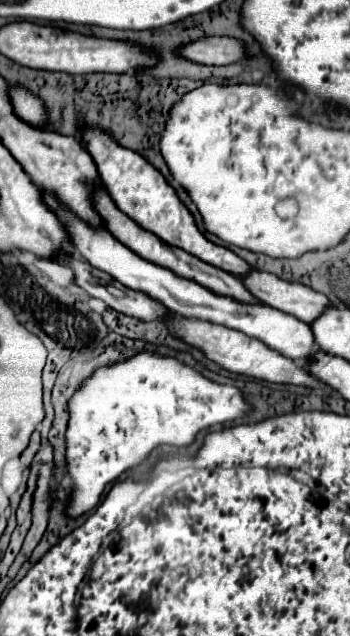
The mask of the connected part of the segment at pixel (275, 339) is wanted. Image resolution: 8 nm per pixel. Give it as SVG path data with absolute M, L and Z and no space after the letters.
M44 195L44 199L46 199L46 203L50 203L50 209L56 211L56 215L60 215L62 223L66 223L66 227L70 227L70 231L74 231L74 247L78 247L78 253L90 265L94 265L100 271L106 271L108 275L118 279L122 285L148 293L150 297L154 297L156 301L166 305L170 311L174 311L176 315L182 315L186 319L210 321L210 323L224 325L228 329L236 329L240 333L246 333L248 337L256 337L262 343L266 343L270 349L286 355L288 359L306 361L314 353L312 331L300 319L296 319L288 313L282 313L282 311L278 311L270 305L264 305L264 303L242 303L242 301L230 299L228 295L218 295L218 293L214 293L214 291L210 291L210 289L206 289L190 279L178 277L174 271L168 271L166 267L156 265L152 261L146 261L140 255L134 255L134 251L124 247L116 237L112 237L112 233L88 229L86 223L78 223L74 219L74 215L62 213L58 203L54 203L54 195Z

